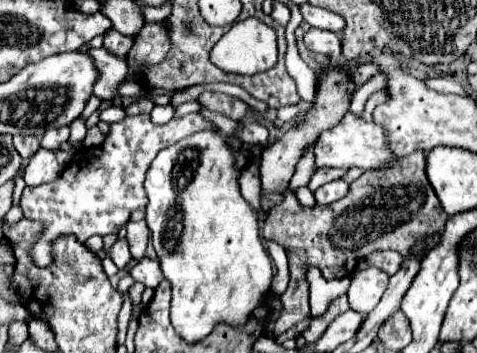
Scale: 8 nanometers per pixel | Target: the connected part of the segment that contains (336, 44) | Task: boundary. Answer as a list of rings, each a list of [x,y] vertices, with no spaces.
[[[309,29],[305,33],[305,47],[317,55],[325,55],[331,61],[339,61],[341,55],[341,37],[333,31],[323,29]]]

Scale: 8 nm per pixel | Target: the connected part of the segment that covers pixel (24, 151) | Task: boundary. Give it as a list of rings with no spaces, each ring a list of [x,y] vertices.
[[[15,135],[13,137],[13,145],[15,145],[17,153],[23,159],[29,159],[39,149],[39,139],[37,137],[19,137],[19,135]]]

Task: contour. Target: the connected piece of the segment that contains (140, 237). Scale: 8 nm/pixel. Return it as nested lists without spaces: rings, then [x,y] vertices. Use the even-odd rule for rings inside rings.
[[[145,221],[127,225],[127,243],[129,243],[129,251],[131,251],[133,259],[139,261],[145,257],[145,249],[149,243],[149,229],[147,229]]]

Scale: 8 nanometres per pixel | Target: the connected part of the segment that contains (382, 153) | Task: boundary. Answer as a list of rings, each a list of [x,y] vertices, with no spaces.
[[[387,89],[375,91],[367,99],[361,115],[355,115],[353,111],[347,111],[345,117],[341,119],[341,123],[337,123],[337,127],[331,127],[329,131],[323,131],[317,139],[317,143],[315,143],[315,165],[317,167],[341,167],[341,169],[359,167],[363,171],[391,167],[397,161],[397,157],[393,155],[393,151],[387,143],[385,129],[377,127],[377,123],[373,123],[373,117],[371,117],[375,105],[383,103],[383,99],[387,99],[387,97],[389,97]]]

